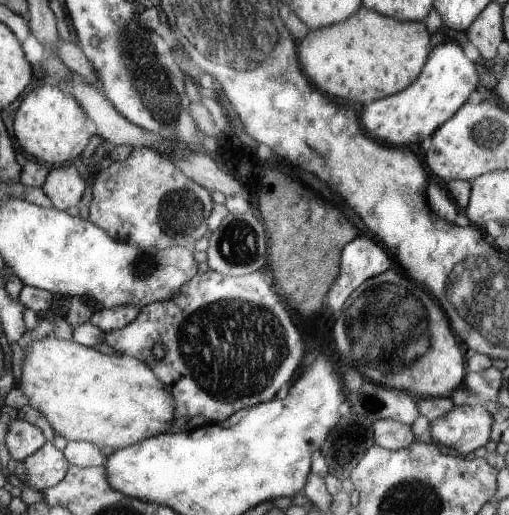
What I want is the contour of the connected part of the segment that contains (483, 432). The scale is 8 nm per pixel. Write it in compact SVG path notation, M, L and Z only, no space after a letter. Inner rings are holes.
M482 403L457 405L445 416L430 422L431 440L442 449L453 448L453 450L459 452L459 455L469 454L469 452L473 452L489 442L489 438L492 437L489 434L492 434L491 426L493 426L493 419Z

